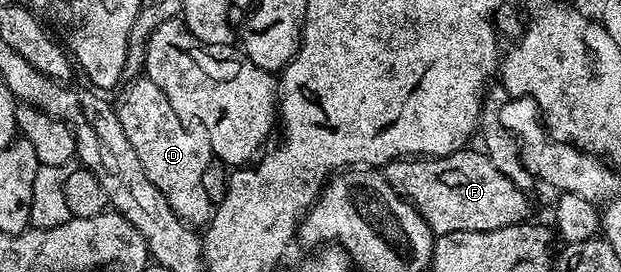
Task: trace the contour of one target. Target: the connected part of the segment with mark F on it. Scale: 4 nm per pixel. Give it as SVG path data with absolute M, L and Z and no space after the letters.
M463 149L454 151L451 155L437 157L403 157L393 163L385 164L384 174L388 185L397 195L402 196L426 218L426 224L435 236L461 231L491 231L507 227L513 223L521 223L527 218L530 203L527 192L521 191L508 177L500 173L489 157L481 150Z

